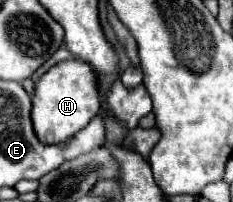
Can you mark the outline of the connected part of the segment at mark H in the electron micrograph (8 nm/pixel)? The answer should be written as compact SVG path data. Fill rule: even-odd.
M68 59L48 69L34 87L32 127L40 143L56 145L78 133L100 111L100 95L94 85L94 71L80 59Z

